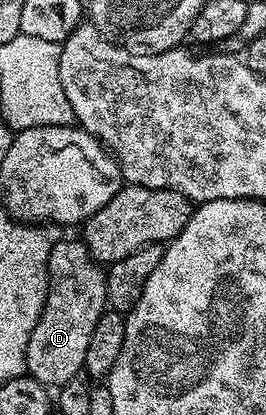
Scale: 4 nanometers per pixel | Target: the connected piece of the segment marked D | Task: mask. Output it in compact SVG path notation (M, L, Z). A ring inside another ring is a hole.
M61 240L54 244L48 261L46 304L26 344L27 377L38 380L46 388L59 388L77 377L84 369L94 324L98 324L107 306L105 267L92 259L83 241Z

